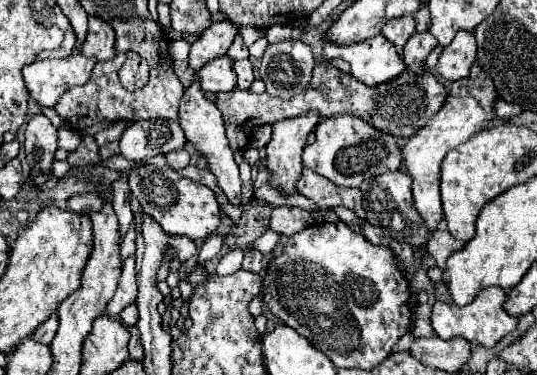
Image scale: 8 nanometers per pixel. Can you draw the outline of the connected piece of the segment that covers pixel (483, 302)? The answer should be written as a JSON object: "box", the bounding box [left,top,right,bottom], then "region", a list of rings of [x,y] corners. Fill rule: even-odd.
{"box":[432,282,518,348],"region":[[[440,282],[434,286],[436,290],[436,304],[432,308],[432,328],[434,332],[442,338],[442,340],[452,340],[456,336],[466,338],[468,342],[476,342],[482,344],[484,348],[492,348],[496,346],[506,334],[514,332],[518,326],[518,318],[512,318],[506,314],[504,310],[504,302],[506,302],[506,292],[502,292],[498,286],[490,286],[486,290],[482,290],[482,294],[478,294],[478,298],[474,298],[472,304],[468,306],[456,306],[448,296],[446,284]]]}

